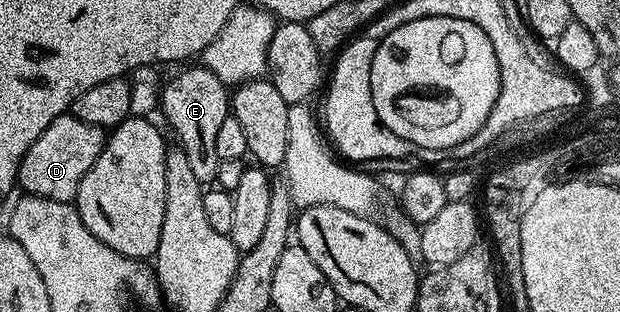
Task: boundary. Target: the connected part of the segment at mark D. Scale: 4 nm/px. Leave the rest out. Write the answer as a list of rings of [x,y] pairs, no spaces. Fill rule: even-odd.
[[[70,113],[57,117],[49,129],[45,129],[45,133],[41,133],[41,137],[29,145],[19,166],[18,186],[23,186],[22,190],[28,195],[74,203],[81,189],[81,181],[85,173],[93,169],[93,161],[97,161],[104,142],[104,128],[85,125],[85,121]]]

